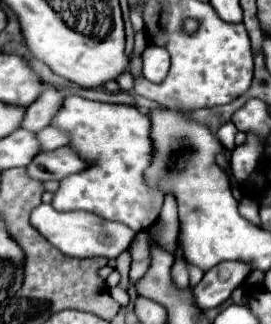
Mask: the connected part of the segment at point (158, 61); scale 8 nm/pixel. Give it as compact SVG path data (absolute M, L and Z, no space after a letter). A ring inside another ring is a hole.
M148 45L142 53L144 59L144 77L152 83L162 83L170 69L170 55L164 47Z

